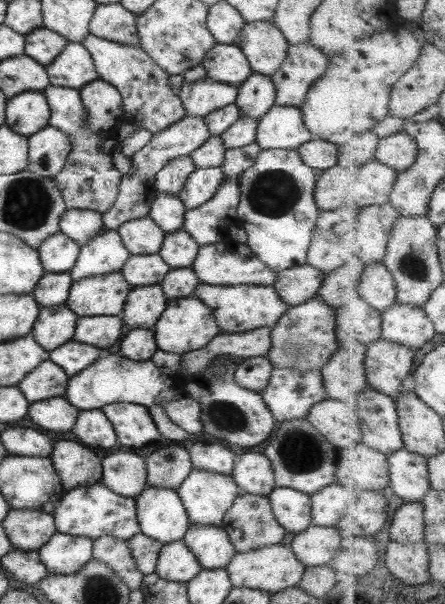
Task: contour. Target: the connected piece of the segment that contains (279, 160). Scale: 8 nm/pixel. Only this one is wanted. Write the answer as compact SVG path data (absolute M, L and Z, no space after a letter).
M264 149L257 153L252 166L237 179L237 219L247 235L245 244L275 274L306 264L312 228L320 212L313 200L317 175L317 171L304 165L296 150Z

